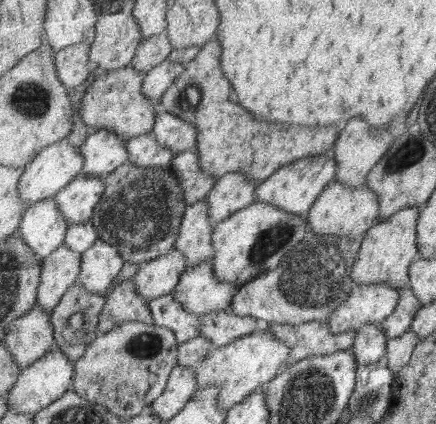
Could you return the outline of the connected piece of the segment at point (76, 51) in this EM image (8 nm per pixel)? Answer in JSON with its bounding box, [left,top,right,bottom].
[55,43,93,90]

